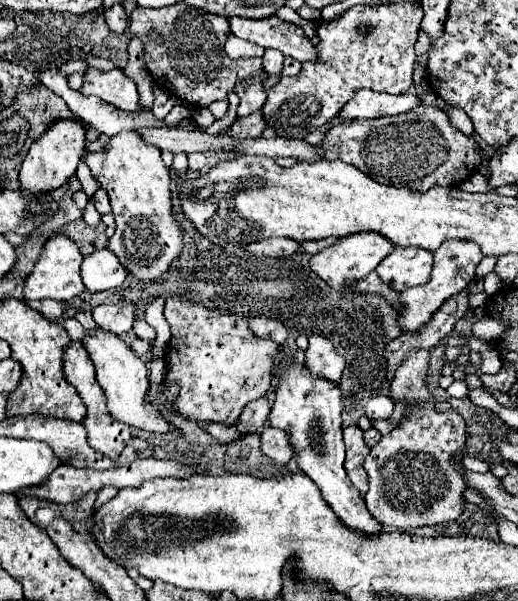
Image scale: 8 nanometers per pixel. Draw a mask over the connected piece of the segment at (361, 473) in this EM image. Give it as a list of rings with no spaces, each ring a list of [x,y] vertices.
[[[358,426],[344,428],[344,444],[346,444],[346,462],[344,462],[346,474],[352,480],[352,484],[360,490],[360,496],[364,496],[368,490],[368,476],[362,464],[370,448],[366,446],[362,438],[362,430]]]

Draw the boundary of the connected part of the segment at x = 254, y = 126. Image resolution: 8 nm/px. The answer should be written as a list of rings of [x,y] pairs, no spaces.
[[[254,112],[248,118],[239,118],[232,126],[230,136],[238,138],[238,140],[246,140],[246,138],[258,138],[262,134],[262,130],[266,128],[262,112]]]

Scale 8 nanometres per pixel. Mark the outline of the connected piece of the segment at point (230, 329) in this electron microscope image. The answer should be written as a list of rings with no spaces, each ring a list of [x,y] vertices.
[[[180,296],[166,298],[164,316],[172,332],[172,340],[166,348],[166,362],[168,362],[166,382],[176,382],[180,386],[180,394],[176,398],[176,410],[192,422],[202,422],[202,424],[220,422],[224,426],[236,426],[244,406],[270,392],[278,344],[272,340],[254,336],[248,330],[246,318],[240,318],[230,312],[222,312],[222,310],[210,310],[206,306],[200,306]]]

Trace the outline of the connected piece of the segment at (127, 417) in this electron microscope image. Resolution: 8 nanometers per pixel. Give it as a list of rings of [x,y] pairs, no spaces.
[[[94,330],[88,332],[86,338],[82,340],[82,346],[88,350],[94,366],[96,366],[96,380],[102,386],[106,394],[106,404],[118,422],[124,422],[132,428],[146,430],[146,432],[156,432],[156,434],[166,434],[172,432],[174,426],[164,420],[160,408],[148,400],[148,368],[146,364],[128,348],[124,340],[120,340],[116,334],[108,330]]]

